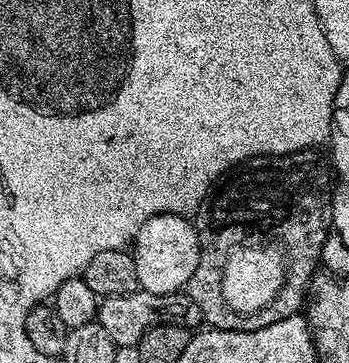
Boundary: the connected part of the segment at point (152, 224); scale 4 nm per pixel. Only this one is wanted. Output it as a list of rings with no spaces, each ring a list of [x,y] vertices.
[[[167,211],[163,215],[149,217],[139,227],[131,242],[131,252],[135,259],[135,275],[138,286],[151,295],[180,293],[195,275],[199,263],[201,244],[197,238],[197,226],[188,216],[177,211]]]

